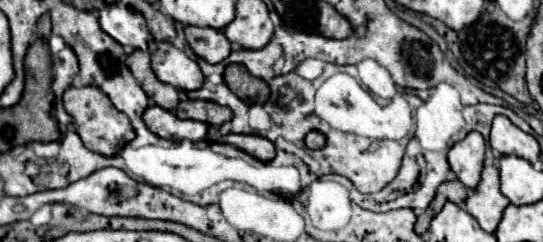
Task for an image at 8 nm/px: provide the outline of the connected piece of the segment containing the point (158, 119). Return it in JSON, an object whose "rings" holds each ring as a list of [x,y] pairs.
{"rings":[[[149,107],[143,113],[143,121],[147,125],[149,131],[153,131],[155,135],[169,139],[169,141],[203,141],[207,139],[209,133],[209,125],[207,123],[199,123],[199,121],[183,121],[179,117],[175,117],[171,111],[161,109],[161,107]]]}

